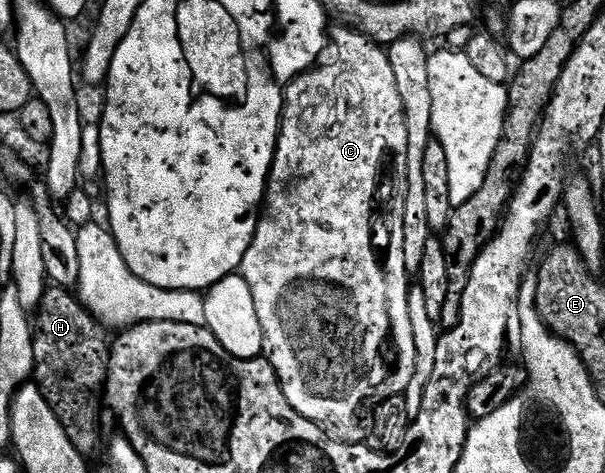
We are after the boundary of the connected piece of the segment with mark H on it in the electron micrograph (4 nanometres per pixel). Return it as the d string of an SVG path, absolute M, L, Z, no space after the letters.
M51 285L41 297L39 306L34 312L33 330L35 333L34 386L39 388L45 401L49 401L49 405L55 410L55 415L61 421L69 441L73 441L73 445L83 456L91 457L91 454L99 447L99 407L91 400L91 394L98 387L100 390L107 382L109 339L103 336L104 328L68 288Z

